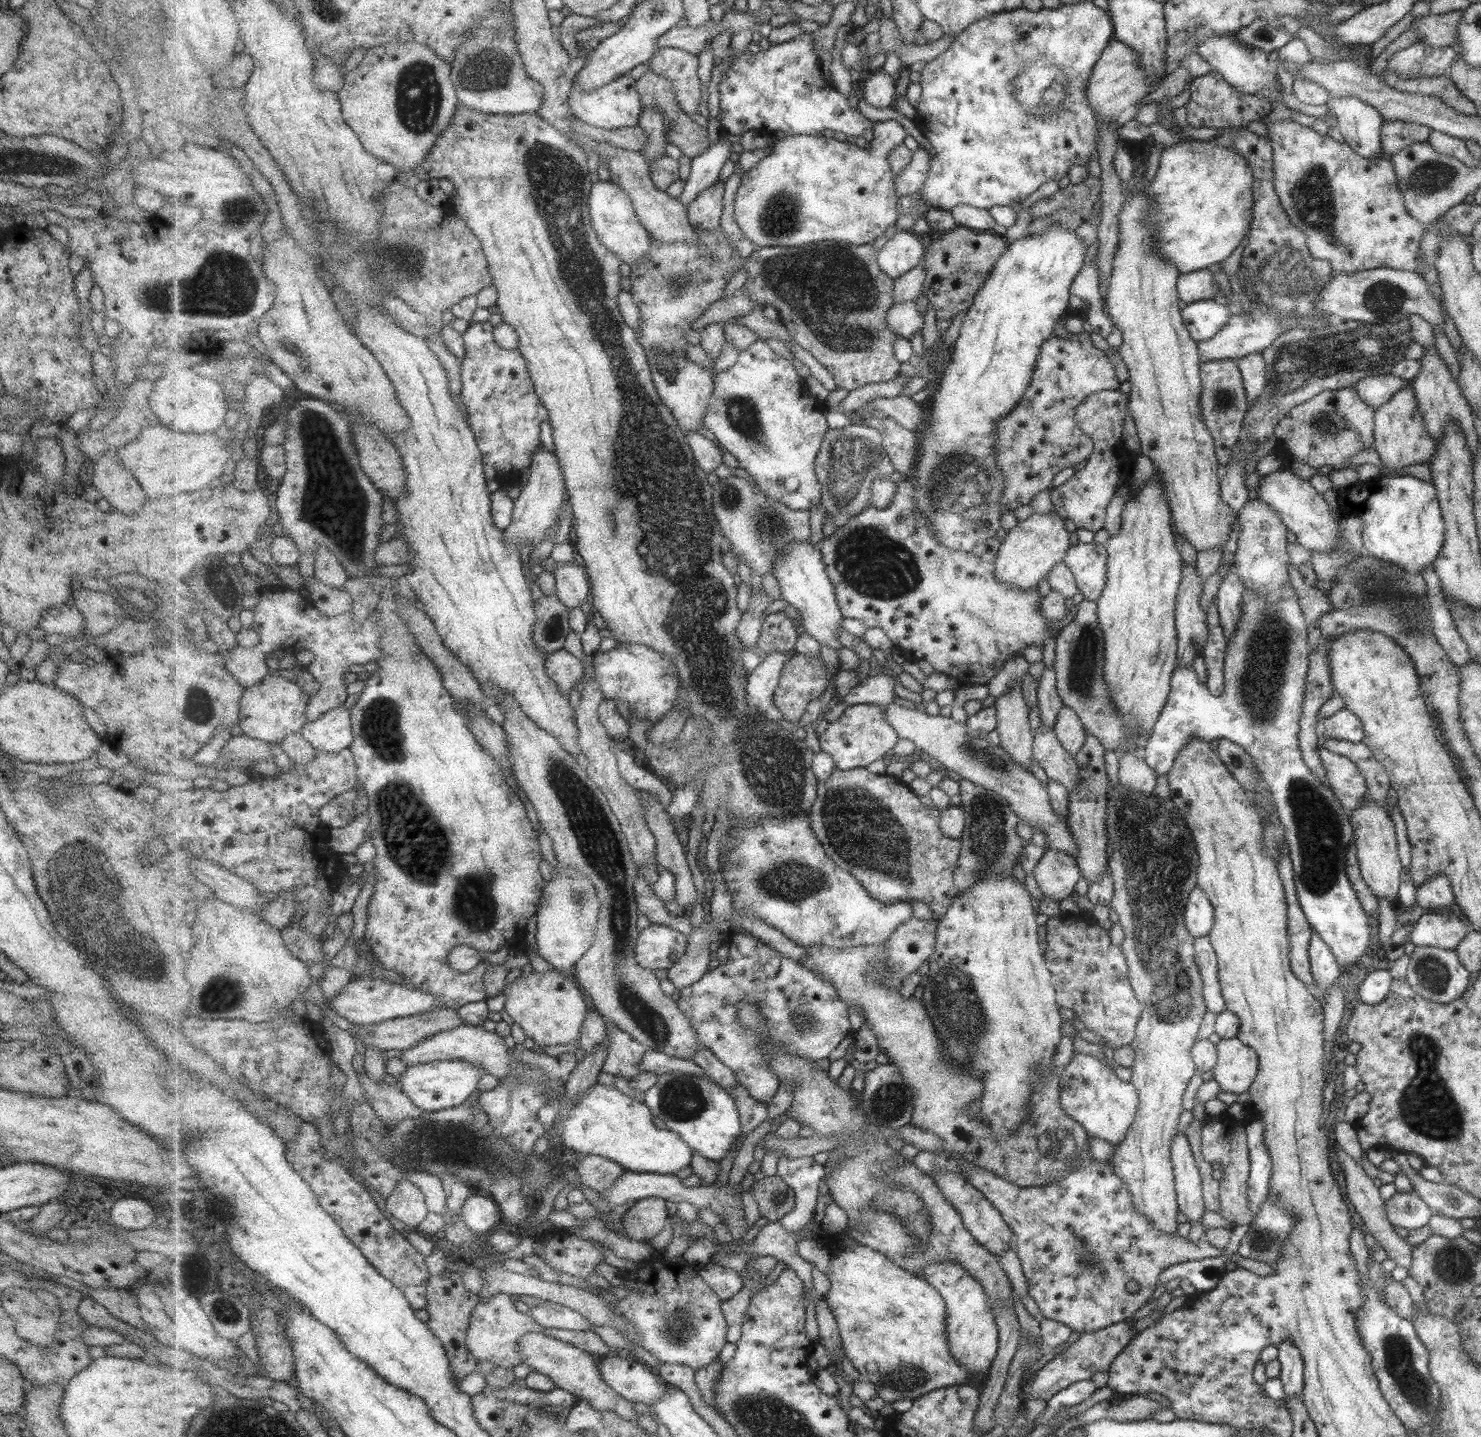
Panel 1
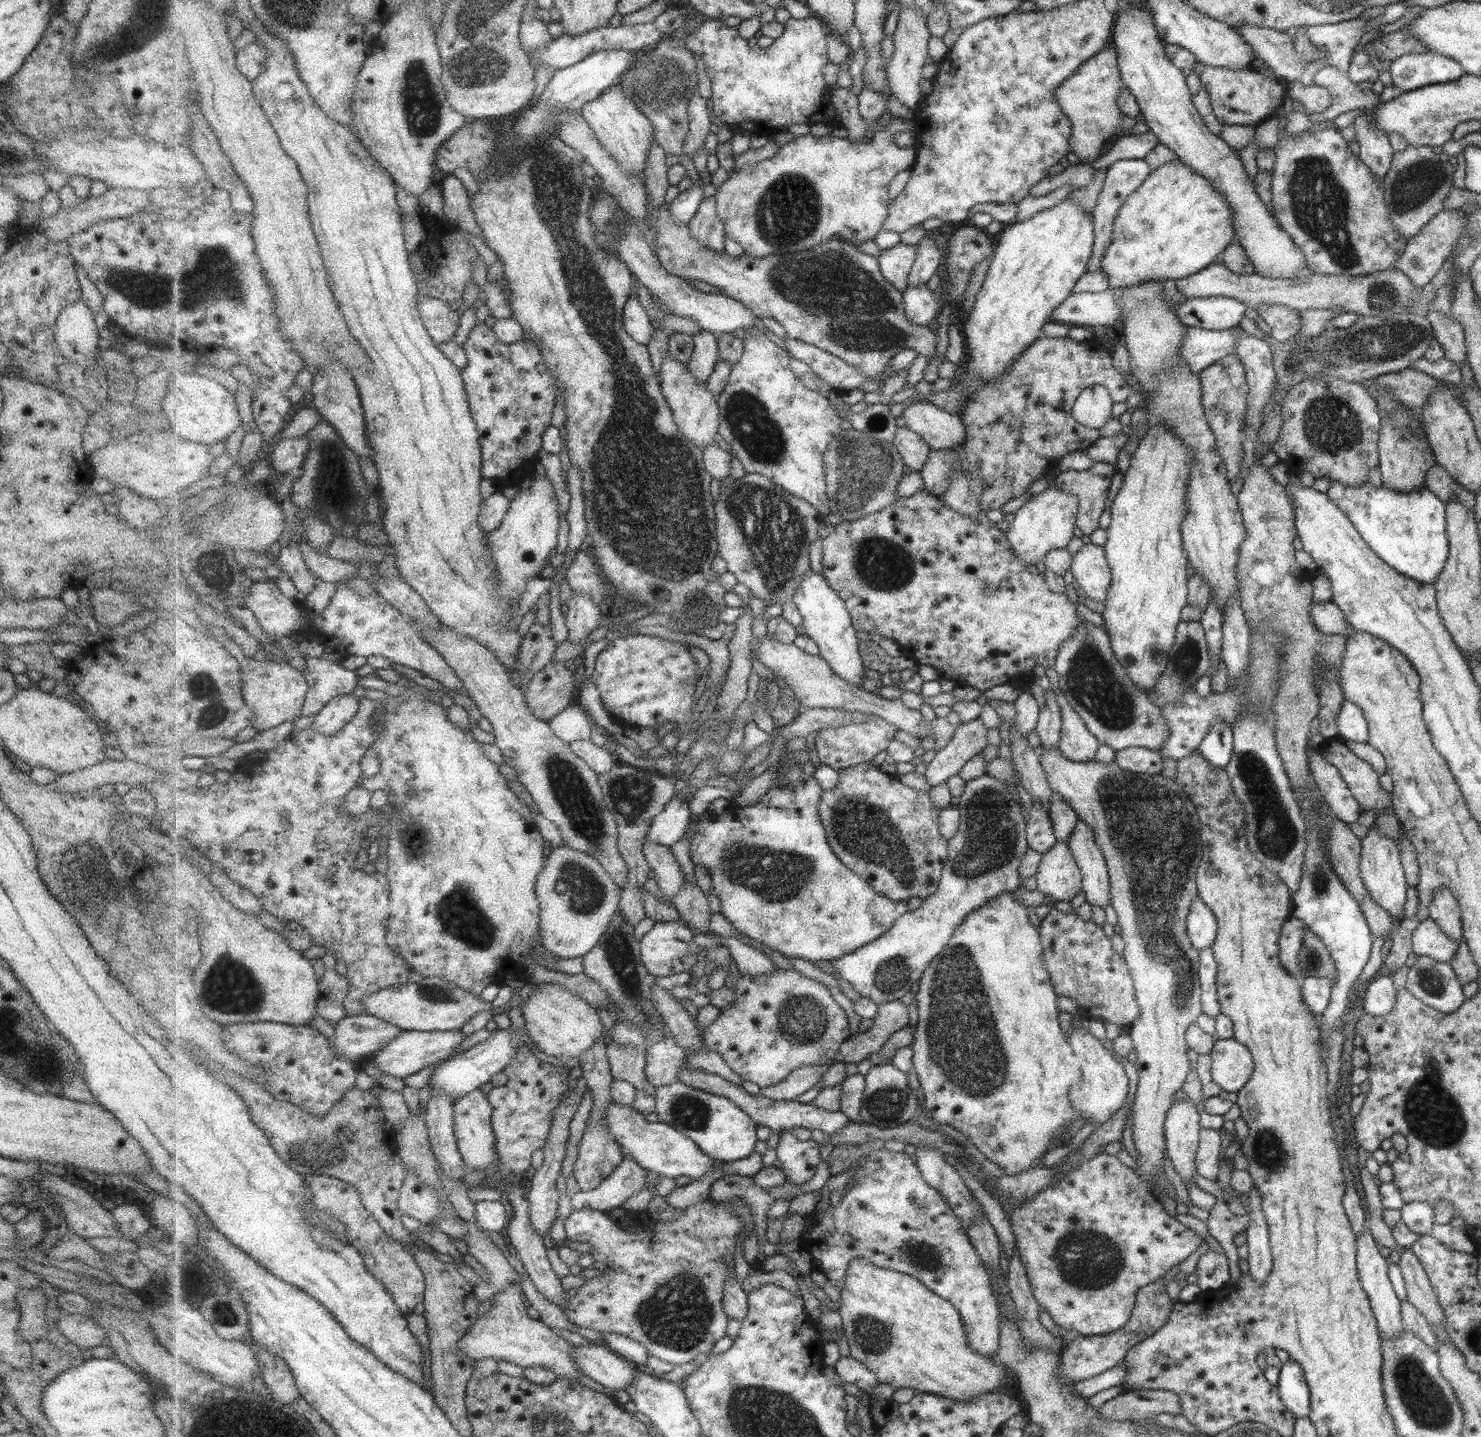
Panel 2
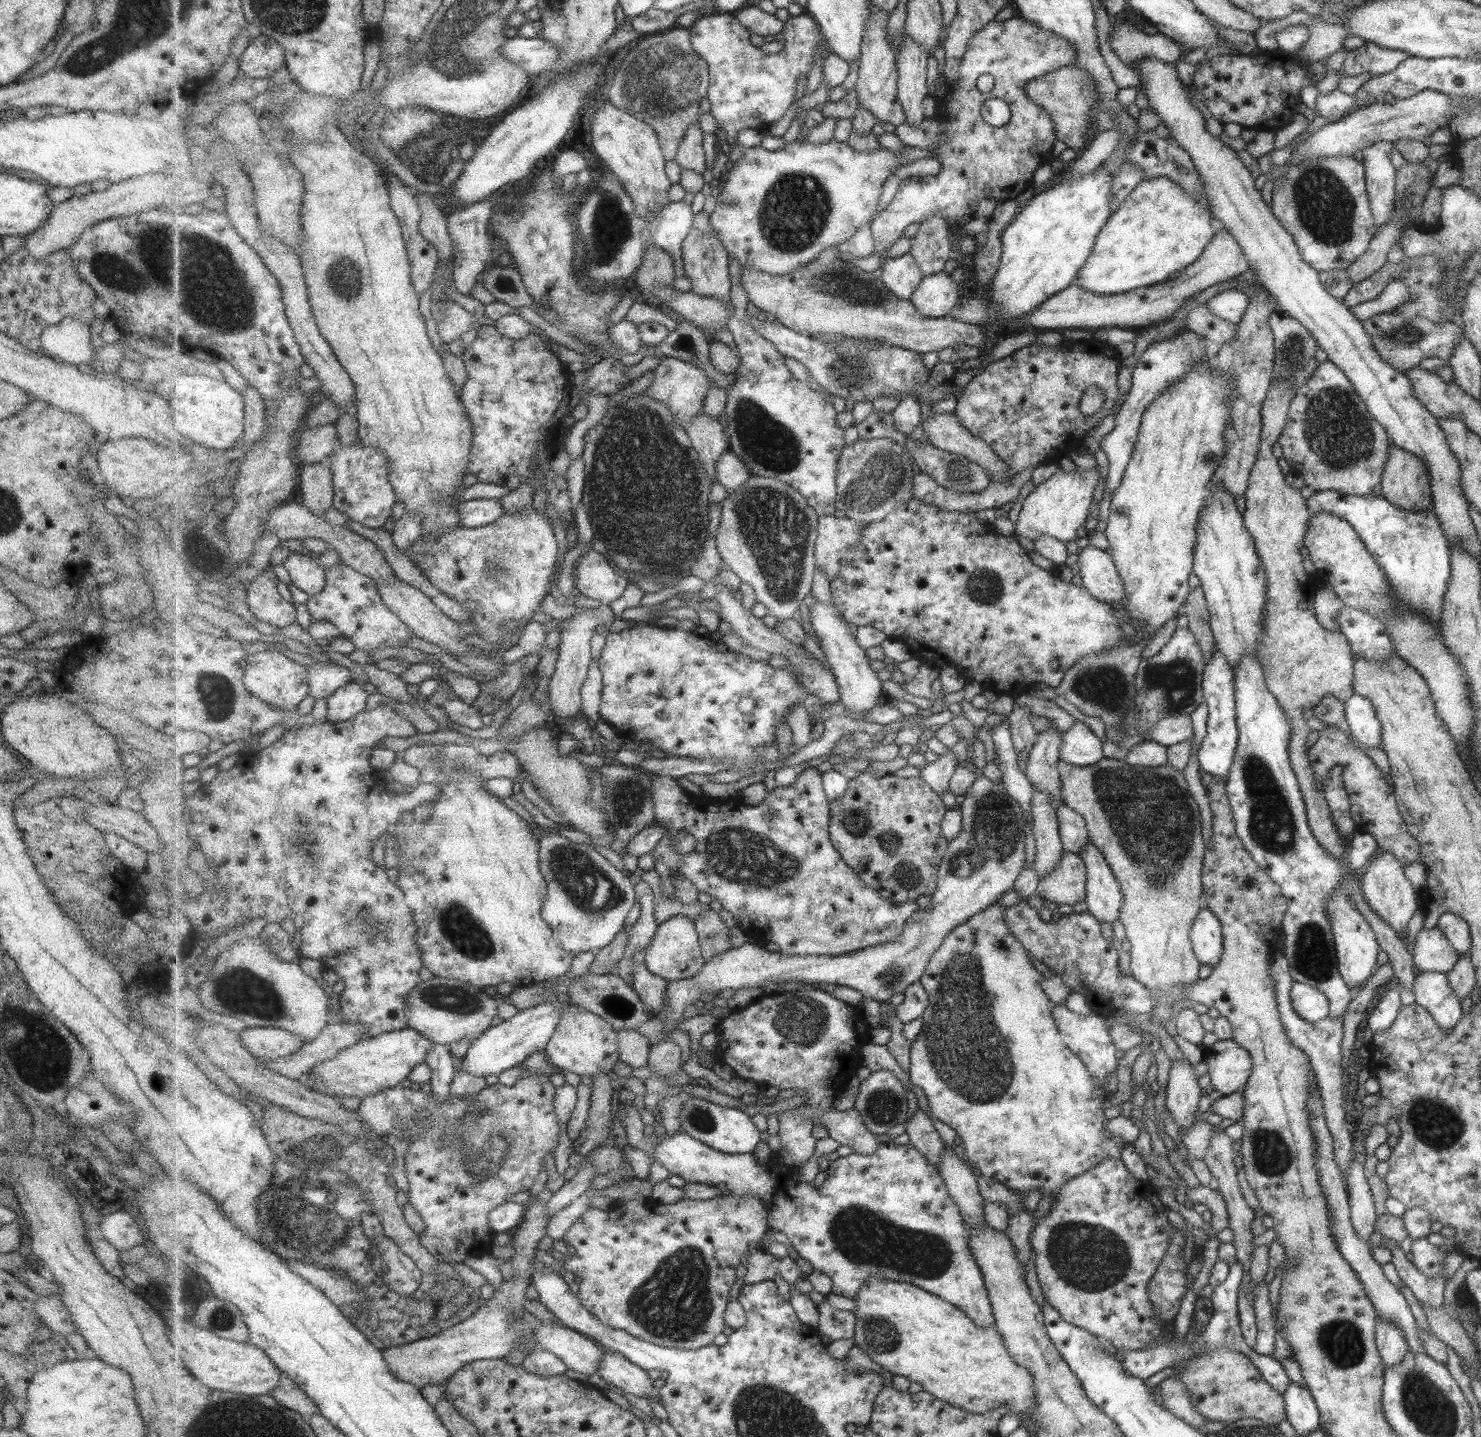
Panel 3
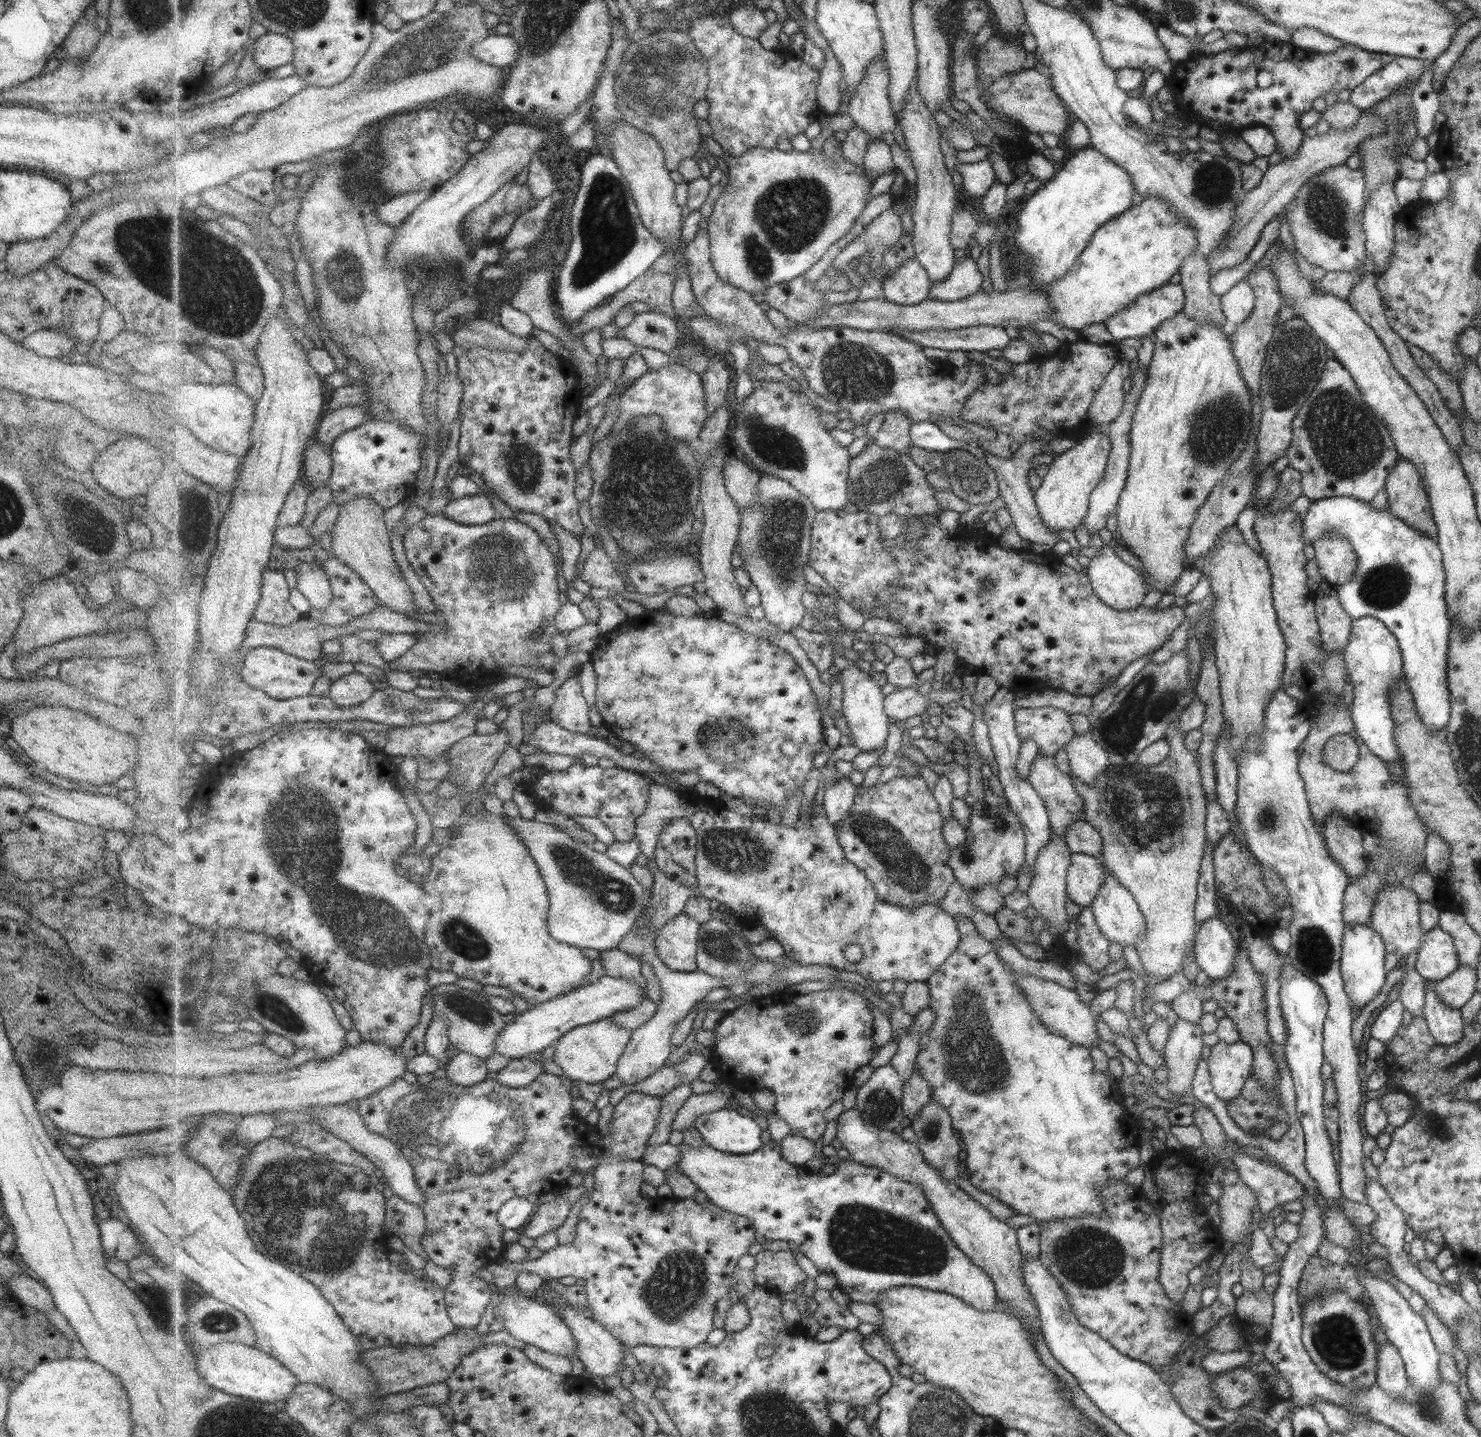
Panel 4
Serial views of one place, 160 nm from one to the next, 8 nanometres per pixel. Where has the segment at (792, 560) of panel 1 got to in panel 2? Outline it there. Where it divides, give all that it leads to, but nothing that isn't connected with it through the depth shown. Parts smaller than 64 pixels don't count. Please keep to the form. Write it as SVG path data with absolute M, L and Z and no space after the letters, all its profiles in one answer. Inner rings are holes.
M811 569L808 571L805 580L797 586L793 600L803 618L800 628L818 645L819 655L829 666L847 682L859 687L861 680L865 678L865 672L857 643L860 638L857 638L858 630L854 627L850 610L842 596L831 588L825 575L821 576L819 572Z

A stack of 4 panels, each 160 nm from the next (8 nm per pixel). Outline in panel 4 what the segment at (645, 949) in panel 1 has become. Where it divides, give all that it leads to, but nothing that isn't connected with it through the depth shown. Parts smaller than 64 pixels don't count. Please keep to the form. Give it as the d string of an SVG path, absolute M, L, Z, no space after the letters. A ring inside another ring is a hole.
M684 912L659 930L656 938L658 956L669 969L681 973L699 970L700 926L695 918Z

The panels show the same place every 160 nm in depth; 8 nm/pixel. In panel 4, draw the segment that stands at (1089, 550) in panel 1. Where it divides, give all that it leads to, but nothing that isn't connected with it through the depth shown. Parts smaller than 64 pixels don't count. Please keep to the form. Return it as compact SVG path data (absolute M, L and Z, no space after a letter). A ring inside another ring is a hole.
M1103 543L1098 552L1097 556L1090 558L1086 566L1086 576L1094 588L1094 594L1115 610L1139 607L1148 592L1142 576L1117 558L1107 544Z

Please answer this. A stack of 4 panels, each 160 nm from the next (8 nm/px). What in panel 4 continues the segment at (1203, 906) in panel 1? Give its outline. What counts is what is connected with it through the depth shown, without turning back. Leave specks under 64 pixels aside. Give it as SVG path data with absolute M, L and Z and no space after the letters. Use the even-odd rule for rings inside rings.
M1217 917L1203 920L1194 937L1195 965L1210 980L1221 980L1233 972L1238 942L1235 934Z

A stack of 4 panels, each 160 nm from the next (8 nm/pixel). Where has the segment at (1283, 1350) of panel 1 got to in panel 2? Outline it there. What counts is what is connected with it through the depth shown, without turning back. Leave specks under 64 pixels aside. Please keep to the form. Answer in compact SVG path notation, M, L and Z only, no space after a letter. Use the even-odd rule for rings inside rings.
M1287 1359L1279 1365L1277 1386L1283 1406L1295 1418L1307 1417L1309 1411L1309 1391L1303 1376L1303 1369L1293 1359Z

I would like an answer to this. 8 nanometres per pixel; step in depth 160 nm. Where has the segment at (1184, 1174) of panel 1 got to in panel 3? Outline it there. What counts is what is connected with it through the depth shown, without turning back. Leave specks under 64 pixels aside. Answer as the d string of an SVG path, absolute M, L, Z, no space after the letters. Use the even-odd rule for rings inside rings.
M1183 1057L1182 1061L1171 1062L1168 1079L1165 1086L1165 1108L1177 1128L1186 1128L1195 1124L1197 1100L1201 1098L1200 1088L1197 1088L1193 1066Z

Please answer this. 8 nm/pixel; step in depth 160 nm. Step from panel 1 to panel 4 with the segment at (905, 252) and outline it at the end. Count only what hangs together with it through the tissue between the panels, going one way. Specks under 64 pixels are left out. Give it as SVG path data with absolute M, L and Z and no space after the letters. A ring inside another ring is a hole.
M917 258L906 260L881 285L884 299L901 306L921 304L927 300L932 286L927 269Z

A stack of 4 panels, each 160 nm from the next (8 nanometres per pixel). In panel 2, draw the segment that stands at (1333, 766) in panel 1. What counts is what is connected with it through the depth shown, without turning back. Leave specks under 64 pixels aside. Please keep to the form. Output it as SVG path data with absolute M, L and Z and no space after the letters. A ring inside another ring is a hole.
M1334 738L1324 740L1318 751L1339 771L1341 780L1358 802L1361 811L1373 811L1378 816L1382 809L1391 808L1389 797L1379 788L1377 774L1367 762L1359 760L1345 745L1337 744Z

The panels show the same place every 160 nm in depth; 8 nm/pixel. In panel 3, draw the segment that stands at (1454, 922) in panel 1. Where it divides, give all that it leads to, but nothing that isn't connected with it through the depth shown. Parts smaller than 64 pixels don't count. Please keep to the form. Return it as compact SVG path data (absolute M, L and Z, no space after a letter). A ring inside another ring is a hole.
M1437 927L1417 932L1412 957L1412 964L1421 972L1446 974L1457 962L1457 952Z

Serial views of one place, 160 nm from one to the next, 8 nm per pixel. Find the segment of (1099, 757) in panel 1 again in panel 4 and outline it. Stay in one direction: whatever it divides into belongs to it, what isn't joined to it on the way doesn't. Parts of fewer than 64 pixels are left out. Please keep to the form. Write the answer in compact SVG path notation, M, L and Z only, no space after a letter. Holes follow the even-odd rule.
M1107 871L1098 893L1088 906L1094 915L1098 930L1107 940L1115 941L1121 948L1137 946L1143 936L1143 916L1133 895Z

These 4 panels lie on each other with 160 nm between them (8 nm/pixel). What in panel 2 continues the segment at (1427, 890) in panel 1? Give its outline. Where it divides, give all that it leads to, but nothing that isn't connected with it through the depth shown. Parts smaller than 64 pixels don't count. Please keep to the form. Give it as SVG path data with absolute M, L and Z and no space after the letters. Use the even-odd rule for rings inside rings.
M1447 887L1434 890L1430 904L1427 905L1428 919L1434 920L1443 934L1451 940L1462 940L1460 908L1455 897Z

